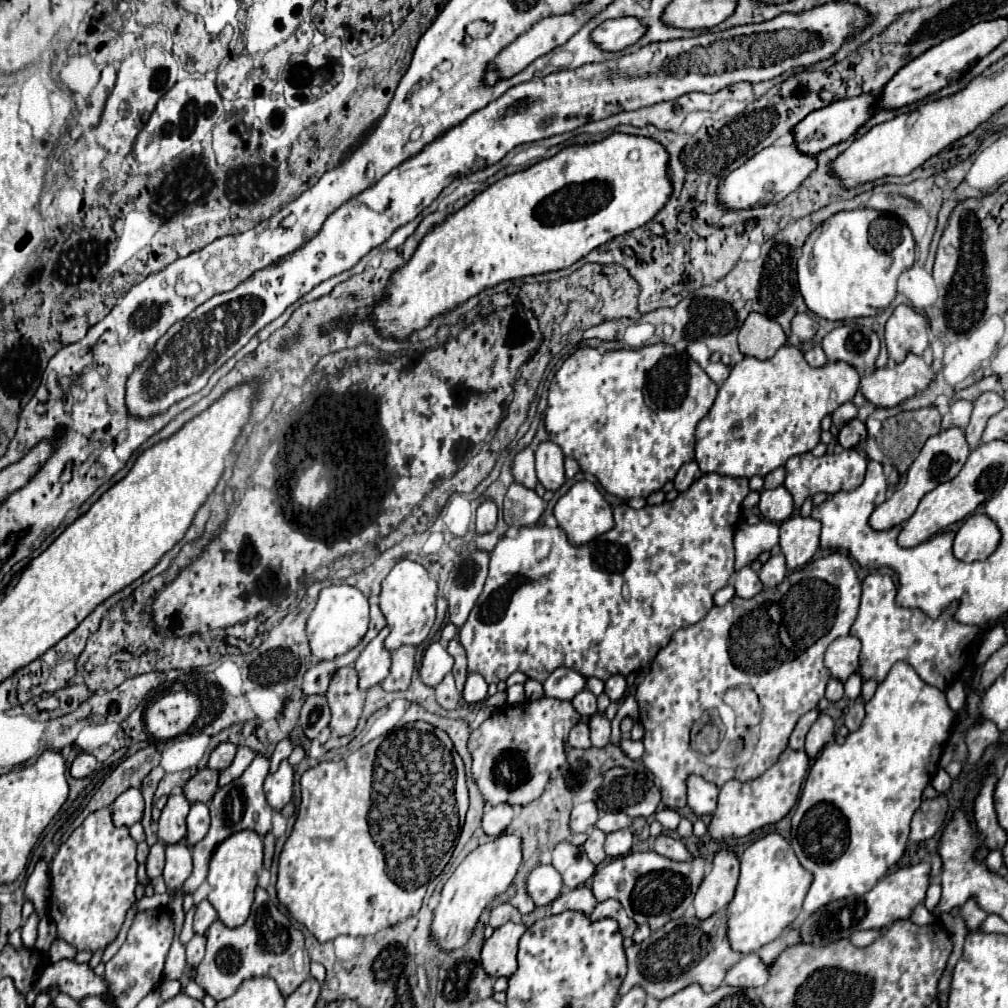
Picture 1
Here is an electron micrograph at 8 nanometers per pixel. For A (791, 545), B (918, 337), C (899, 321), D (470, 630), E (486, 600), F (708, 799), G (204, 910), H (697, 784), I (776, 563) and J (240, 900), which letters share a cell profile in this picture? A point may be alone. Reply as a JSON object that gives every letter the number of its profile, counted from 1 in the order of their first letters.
{"A":1,"B":2,"C":2,"D":3,"E":3,"F":4,"G":5,"H":4,"I":6,"J":7}

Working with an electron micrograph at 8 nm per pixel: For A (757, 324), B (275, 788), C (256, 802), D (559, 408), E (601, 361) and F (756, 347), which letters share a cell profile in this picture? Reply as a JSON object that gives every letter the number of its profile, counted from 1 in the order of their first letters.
{"A":1,"B":2,"C":3,"D":4,"E":4,"F":1}

